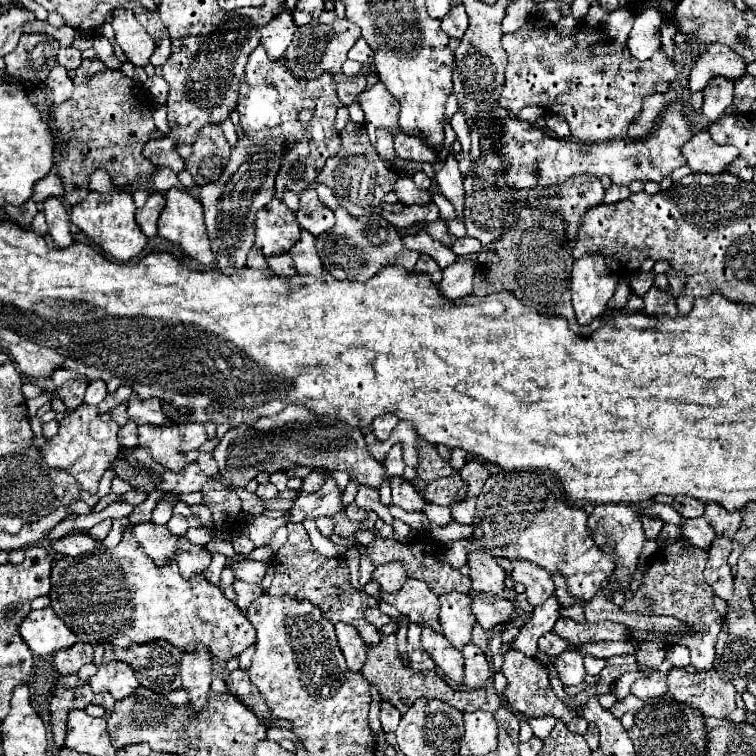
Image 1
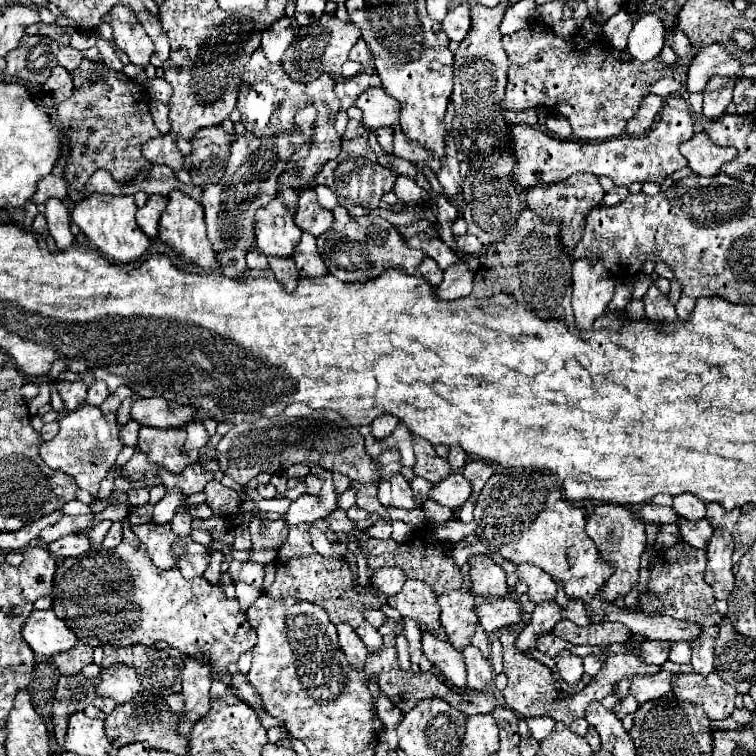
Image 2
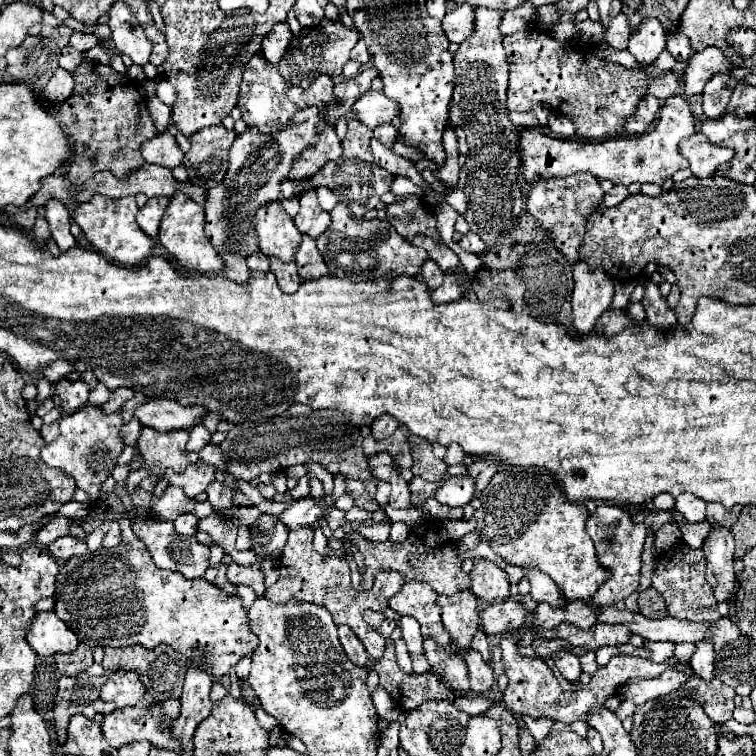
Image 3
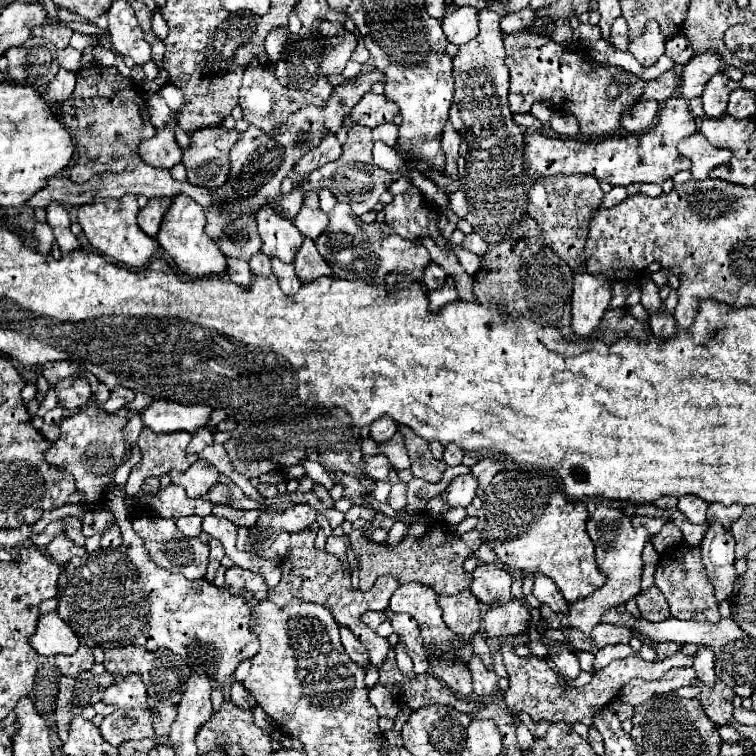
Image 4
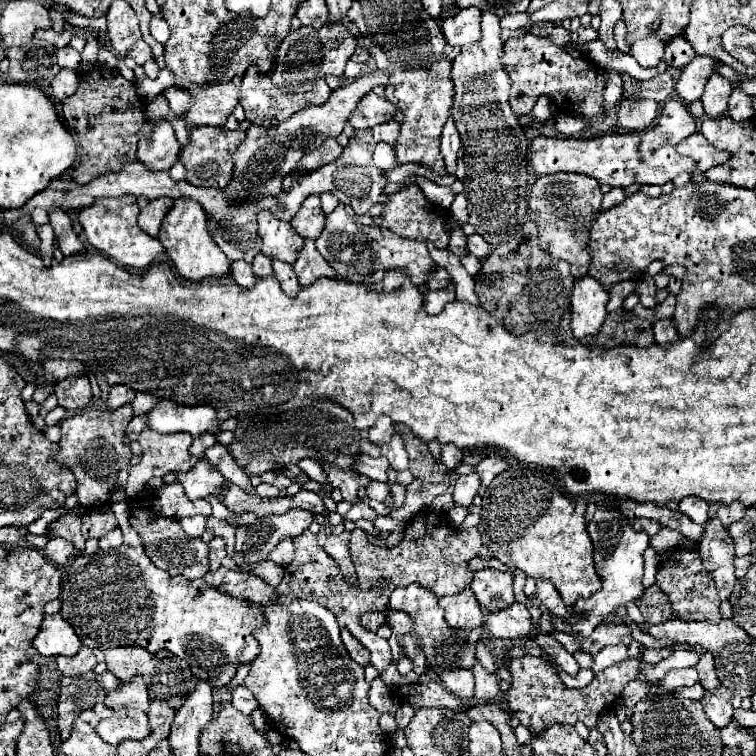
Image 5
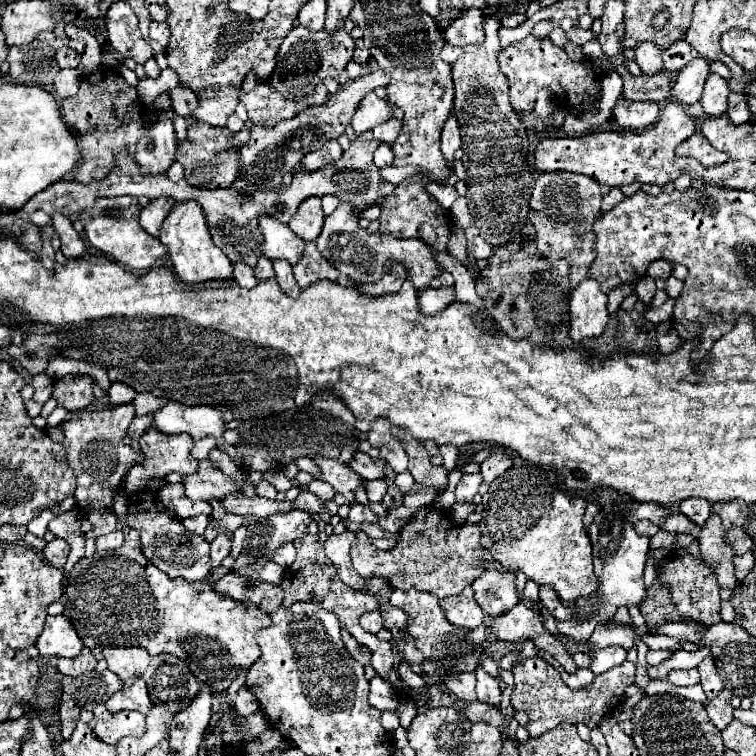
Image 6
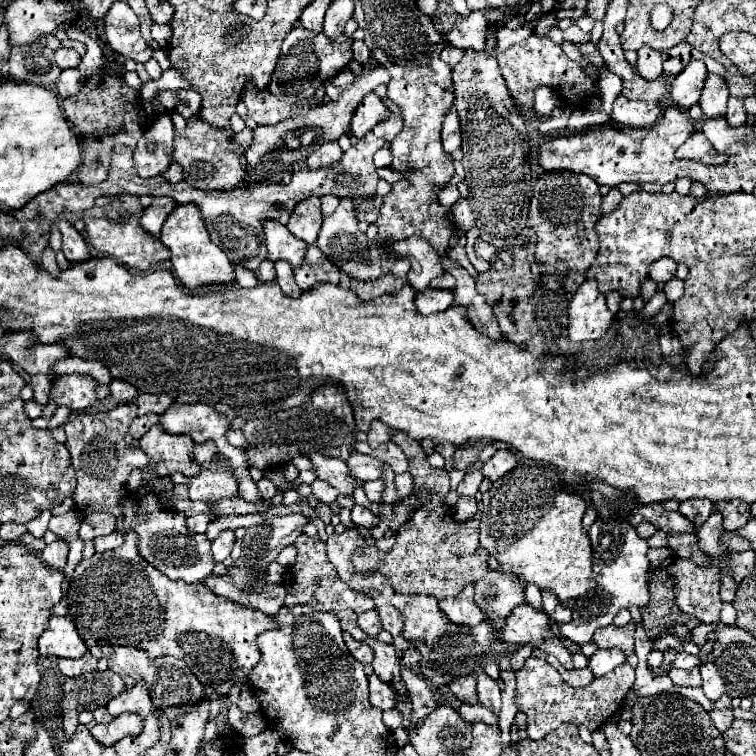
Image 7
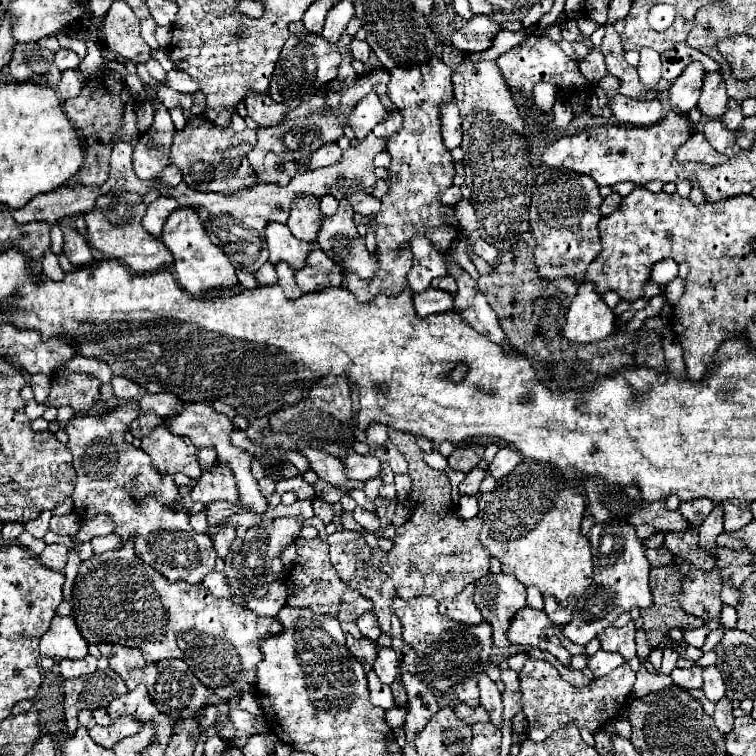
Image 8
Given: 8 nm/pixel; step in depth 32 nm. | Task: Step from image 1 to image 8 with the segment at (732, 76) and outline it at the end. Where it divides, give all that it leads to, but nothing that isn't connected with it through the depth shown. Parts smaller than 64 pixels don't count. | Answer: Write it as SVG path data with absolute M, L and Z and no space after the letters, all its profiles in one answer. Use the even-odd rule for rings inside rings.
M692 62L672 82L672 86L670 86L670 102L678 112L688 114L698 104L700 90L702 90L702 80L704 80L702 62Z

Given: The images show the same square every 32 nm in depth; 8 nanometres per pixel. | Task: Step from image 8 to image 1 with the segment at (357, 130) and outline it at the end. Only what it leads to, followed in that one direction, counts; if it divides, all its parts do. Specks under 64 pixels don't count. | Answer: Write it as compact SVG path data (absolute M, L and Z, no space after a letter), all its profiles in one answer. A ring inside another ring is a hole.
M378 80L368 90L364 90L358 96L358 104L364 110L364 116L370 124L376 128L382 128L386 132L400 132L398 128L398 100L388 94L386 86Z

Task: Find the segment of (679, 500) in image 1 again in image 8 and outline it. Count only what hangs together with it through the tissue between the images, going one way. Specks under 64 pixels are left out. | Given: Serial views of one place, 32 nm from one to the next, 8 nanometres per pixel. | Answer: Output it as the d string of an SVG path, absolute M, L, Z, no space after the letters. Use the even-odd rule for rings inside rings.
M700 498L700 500L688 500L688 502L680 502L680 514L692 524L692 526L700 526L704 522L704 518L708 518L708 514L712 512L714 504L708 498Z

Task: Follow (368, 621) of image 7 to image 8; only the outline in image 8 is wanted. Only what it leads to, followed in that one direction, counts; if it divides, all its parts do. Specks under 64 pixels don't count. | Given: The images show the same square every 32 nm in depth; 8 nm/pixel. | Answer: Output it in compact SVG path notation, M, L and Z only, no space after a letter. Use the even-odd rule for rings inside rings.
M364 612L358 620L356 620L360 632L370 638L370 640L376 640L380 636L380 626L378 626L378 618L374 612Z

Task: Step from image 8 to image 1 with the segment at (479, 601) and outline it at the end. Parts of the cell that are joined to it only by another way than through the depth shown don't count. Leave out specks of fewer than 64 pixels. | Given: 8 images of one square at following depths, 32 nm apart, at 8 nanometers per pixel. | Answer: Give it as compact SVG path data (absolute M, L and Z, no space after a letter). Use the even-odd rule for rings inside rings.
M470 550L468 552L468 566L470 566L470 580L472 580L474 592L502 594L506 572L490 552Z

